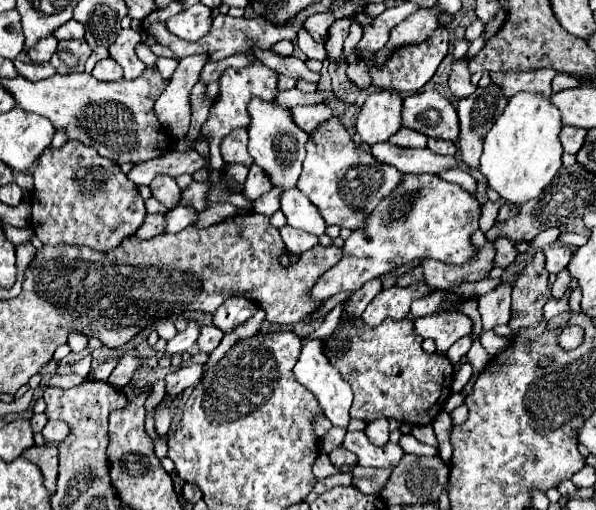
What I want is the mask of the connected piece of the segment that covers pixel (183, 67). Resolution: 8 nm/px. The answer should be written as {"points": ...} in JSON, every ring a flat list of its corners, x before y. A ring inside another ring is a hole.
{"points":[[208,54,186,56,180,60,174,76,170,78,168,88,162,92,162,98,156,100,154,112,160,118,162,126,172,134,172,138,184,138,190,126,190,90,200,78,200,70,208,62]]}

